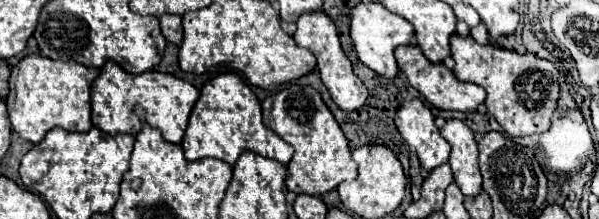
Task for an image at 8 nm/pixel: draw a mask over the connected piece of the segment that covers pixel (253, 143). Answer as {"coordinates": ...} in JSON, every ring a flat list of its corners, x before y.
{"coordinates":[[223,73,207,81,201,89,201,97,193,107,189,125,181,143,185,157,197,161,203,157,215,157,229,165,235,165,243,151,253,151,261,157,269,157,287,165,293,157,293,147,285,143,277,133,267,129,261,121,261,105,249,85,235,73]]}

